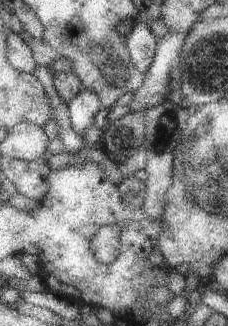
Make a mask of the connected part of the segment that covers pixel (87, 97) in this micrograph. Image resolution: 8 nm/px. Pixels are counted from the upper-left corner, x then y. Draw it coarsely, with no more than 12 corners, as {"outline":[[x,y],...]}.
{"outline":[[86,87],[69,105],[78,134],[96,124],[102,99]]}

